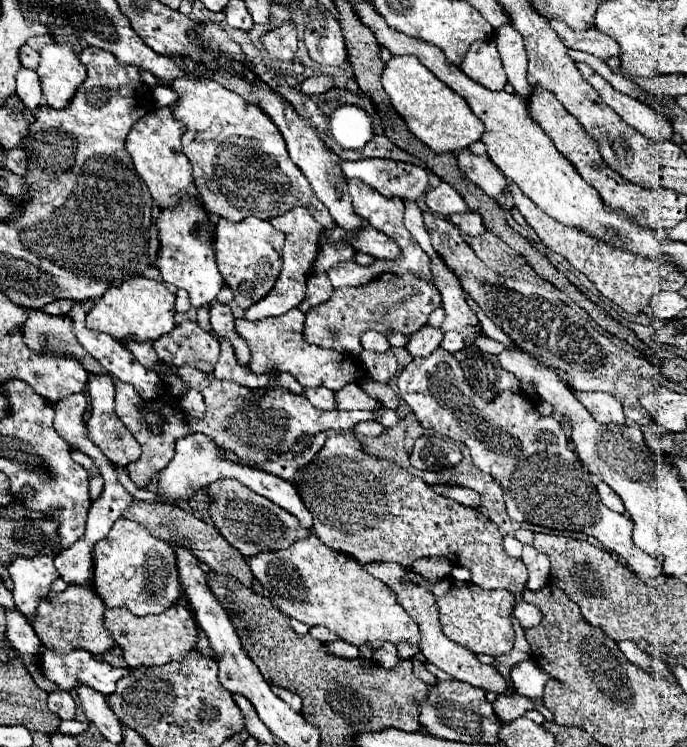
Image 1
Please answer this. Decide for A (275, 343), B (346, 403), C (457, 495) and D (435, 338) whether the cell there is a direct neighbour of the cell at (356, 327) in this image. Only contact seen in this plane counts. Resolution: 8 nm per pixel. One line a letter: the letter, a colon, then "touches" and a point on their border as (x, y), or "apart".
A: touches (321, 346)
B: apart
C: apart
D: touches (412, 334)

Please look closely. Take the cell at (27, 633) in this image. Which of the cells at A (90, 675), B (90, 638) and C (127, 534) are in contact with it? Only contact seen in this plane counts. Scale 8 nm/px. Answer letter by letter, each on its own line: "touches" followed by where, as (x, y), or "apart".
A: touches (40, 673)
B: touches (36, 633)
C: apart

